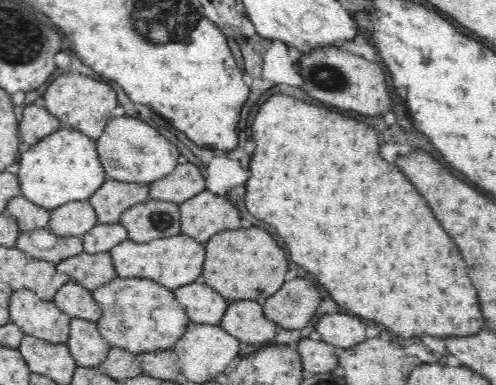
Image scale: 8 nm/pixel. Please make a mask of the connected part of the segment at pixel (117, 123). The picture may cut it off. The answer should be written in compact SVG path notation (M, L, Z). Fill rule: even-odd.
M112 117L101 136L94 140L106 178L119 182L150 185L168 176L178 166L180 152L150 124L134 117Z

